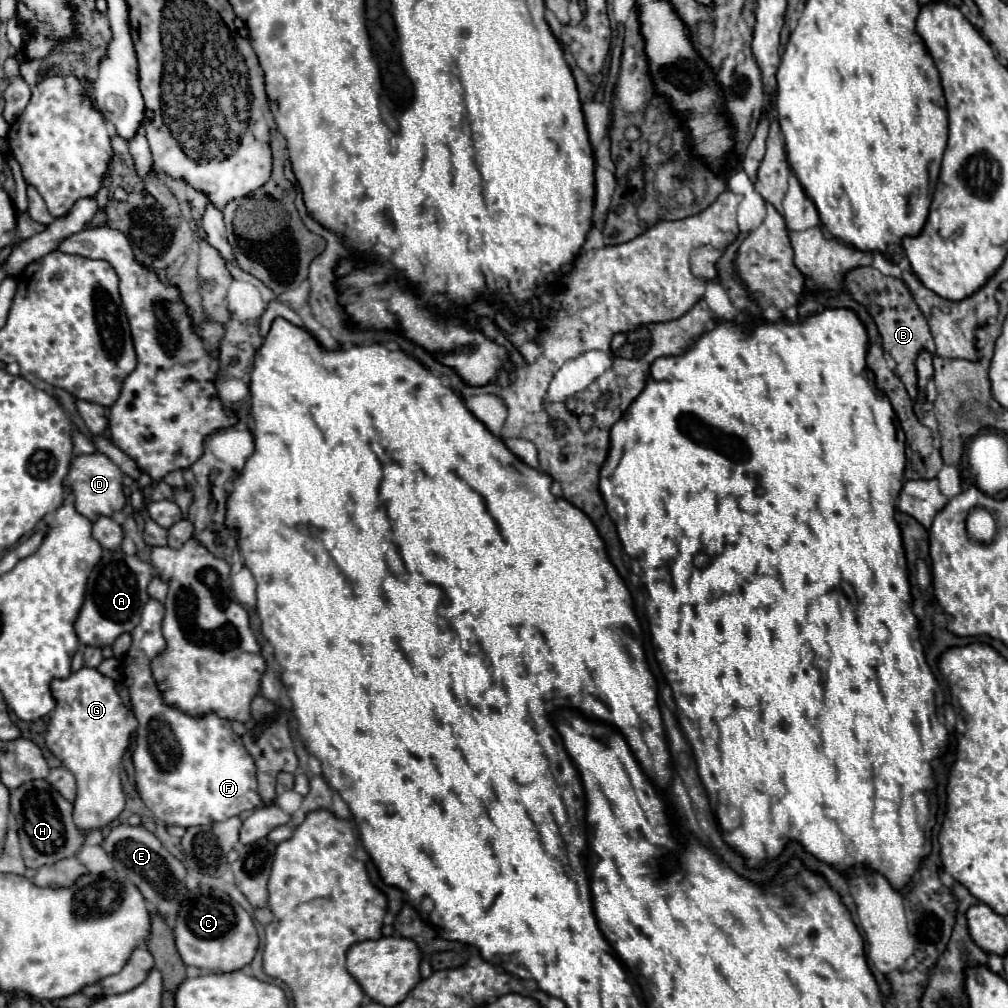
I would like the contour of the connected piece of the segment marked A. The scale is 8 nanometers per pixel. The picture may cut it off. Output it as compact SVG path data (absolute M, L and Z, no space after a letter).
M104 549L102 559L96 563L88 579L84 605L74 621L74 629L78 633L80 643L106 647L112 645L118 635L130 633L140 623L142 607L150 599L146 593L150 579L152 579L152 569L146 561L140 561L138 557L130 557L120 549L116 551Z

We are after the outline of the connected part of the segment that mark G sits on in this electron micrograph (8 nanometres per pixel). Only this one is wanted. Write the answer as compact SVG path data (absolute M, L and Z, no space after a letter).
M82 667L66 679L50 683L56 709L46 731L48 749L74 773L78 795L74 801L74 821L84 831L104 827L124 809L124 793L120 785L120 761L130 745L138 719L122 703L116 681L104 677L94 667Z

